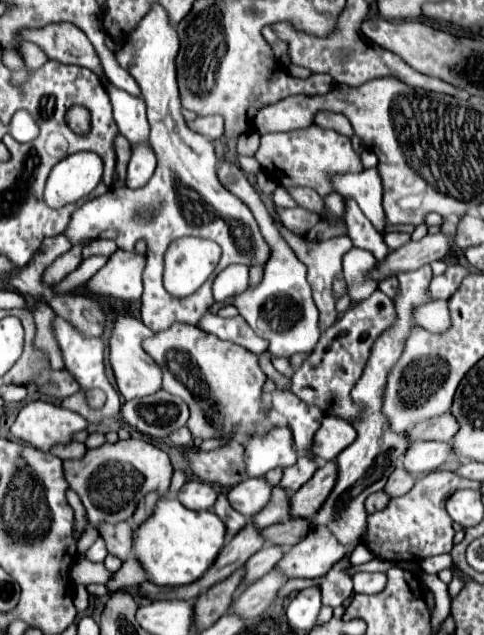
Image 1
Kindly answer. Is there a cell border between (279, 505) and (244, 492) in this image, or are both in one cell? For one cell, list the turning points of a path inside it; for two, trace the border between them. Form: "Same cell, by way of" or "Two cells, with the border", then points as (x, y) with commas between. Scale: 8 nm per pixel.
Two cells, with the border (252, 520), (257, 513), (262, 512), (266, 508), (277, 485)

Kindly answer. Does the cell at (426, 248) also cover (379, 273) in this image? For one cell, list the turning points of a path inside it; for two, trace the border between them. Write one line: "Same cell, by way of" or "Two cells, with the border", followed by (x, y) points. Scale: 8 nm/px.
Same cell, by way of (403, 264)

